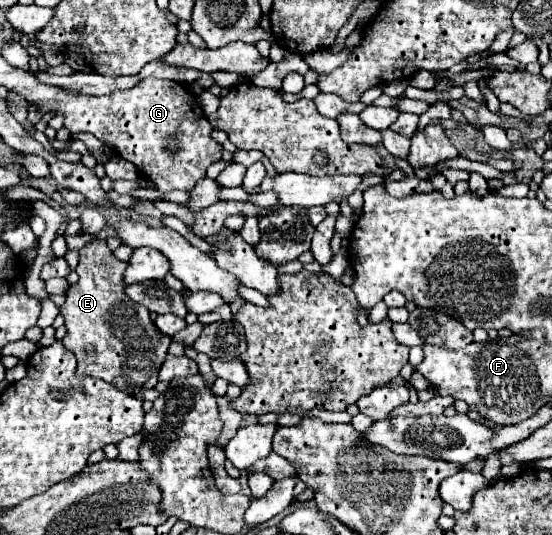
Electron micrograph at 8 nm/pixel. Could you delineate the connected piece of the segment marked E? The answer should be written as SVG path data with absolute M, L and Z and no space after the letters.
M94 239L84 245L76 267L80 279L76 285L68 287L60 315L64 315L64 325L68 329L62 343L76 355L78 373L100 377L120 391L134 395L142 389L156 387L158 371L168 355L168 345L172 339L154 327L146 307L128 299L124 291L126 267L128 263L116 259L106 241Z

